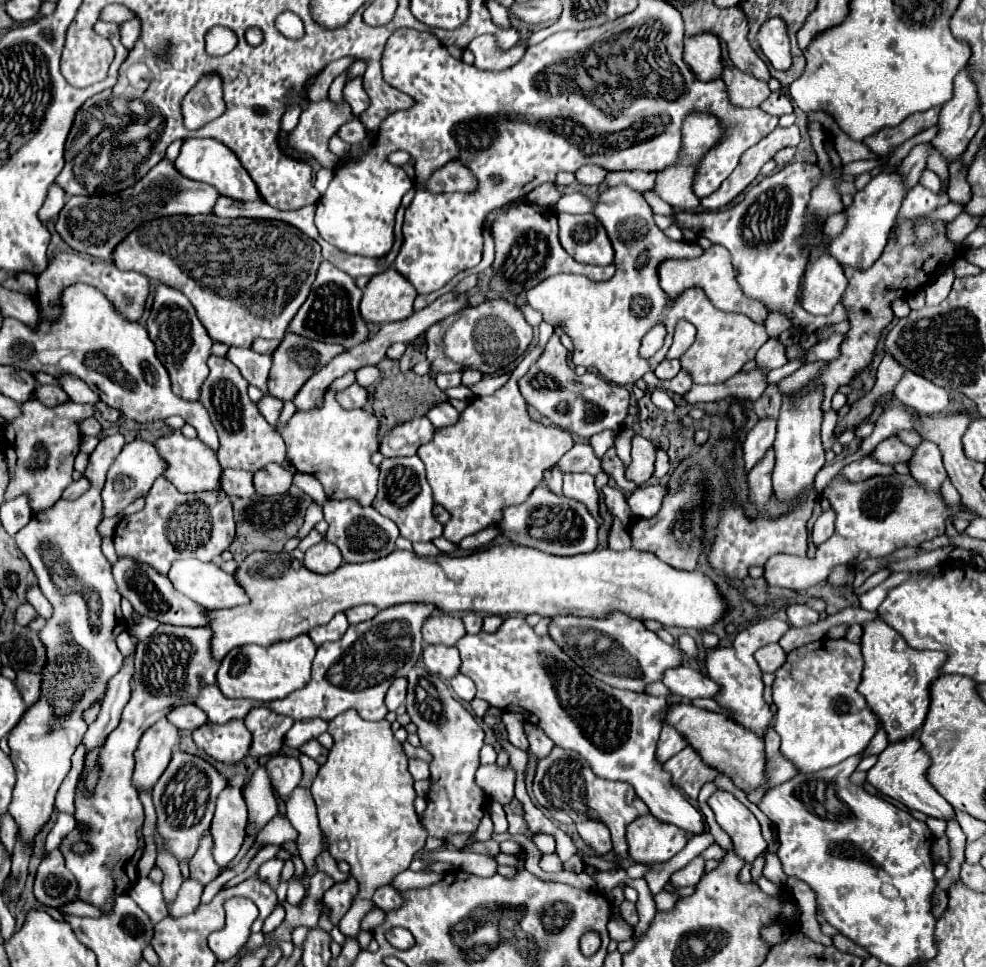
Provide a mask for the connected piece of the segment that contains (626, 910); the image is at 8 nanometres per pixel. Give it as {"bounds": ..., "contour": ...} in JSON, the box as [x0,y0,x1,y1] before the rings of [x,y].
{"bounds":[618,901,638,923],"contour":[[[622,901],[622,905],[618,907],[620,915],[626,923],[638,923],[638,913],[636,913],[636,905],[630,901]]]}

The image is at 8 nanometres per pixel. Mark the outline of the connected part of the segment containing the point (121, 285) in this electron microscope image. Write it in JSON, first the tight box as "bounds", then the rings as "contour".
{"bounds":[38,252,148,321],"contour":[[[62,252],[52,259],[52,263],[42,271],[42,275],[38,275],[38,305],[44,317],[48,319],[56,319],[58,317],[58,299],[64,287],[74,285],[74,283],[88,283],[94,285],[96,289],[100,289],[114,305],[116,309],[120,309],[130,321],[138,321],[142,311],[144,311],[144,301],[148,295],[148,279],[140,273],[134,271],[120,271],[116,269],[116,265],[110,265],[106,261],[98,258],[72,252]]]}

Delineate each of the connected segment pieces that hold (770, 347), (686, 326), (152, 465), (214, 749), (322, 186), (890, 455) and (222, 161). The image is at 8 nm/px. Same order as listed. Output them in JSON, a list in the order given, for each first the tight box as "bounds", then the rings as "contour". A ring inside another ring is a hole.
[{"bounds":[756,337,788,371],"contour":[[[770,337],[770,339],[758,349],[758,353],[756,353],[756,363],[758,363],[758,367],[768,369],[768,371],[778,369],[782,367],[784,363],[788,363],[786,353],[784,353],[784,345],[778,341],[778,337]],[[772,361],[774,361],[774,365],[772,365]]]},{"bounds":[666,320,696,359],"contour":[[[680,320],[675,327],[674,342],[668,350],[666,359],[679,358],[694,342],[696,328],[686,320]]]},{"bounds":[102,441,168,517],"contour":[[[130,441],[124,445],[116,461],[112,463],[106,485],[102,489],[102,501],[104,501],[104,517],[114,517],[118,515],[124,507],[134,503],[138,497],[146,497],[150,487],[158,477],[162,477],[168,469],[168,463],[158,455],[156,447],[146,441]]]},{"bounds":[192,721,252,765],"contour":[[[230,721],[226,725],[206,723],[192,733],[192,739],[198,749],[226,765],[240,763],[252,745],[252,735],[242,721]]]},{"bounds":[314,167,332,195],"contour":[[[322,167],[322,169],[316,173],[316,183],[314,183],[314,187],[318,189],[318,193],[320,193],[320,195],[326,191],[326,187],[328,187],[328,183],[330,183],[330,181],[332,181],[332,169]]]},{"bounds":[872,435,912,465],"contour":[[[896,435],[888,437],[886,441],[882,441],[872,457],[884,465],[896,465],[896,463],[906,463],[908,465],[908,457],[912,457],[912,447],[904,445]]]},{"bounds":[174,139,260,201],"contour":[[[186,139],[182,145],[182,151],[174,163],[176,163],[176,169],[184,177],[208,183],[226,197],[232,197],[238,201],[254,201],[260,197],[254,181],[250,179],[250,175],[246,173],[246,169],[238,161],[238,157],[224,143],[220,143],[216,139]]]}]

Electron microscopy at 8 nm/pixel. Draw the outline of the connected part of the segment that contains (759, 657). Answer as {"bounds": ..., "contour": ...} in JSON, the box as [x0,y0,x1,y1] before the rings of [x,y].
{"bounds":[754,643,786,673],"contour":[[[772,643],[772,645],[758,649],[754,653],[754,659],[758,661],[762,673],[774,673],[786,661],[786,653],[778,643]]]}

